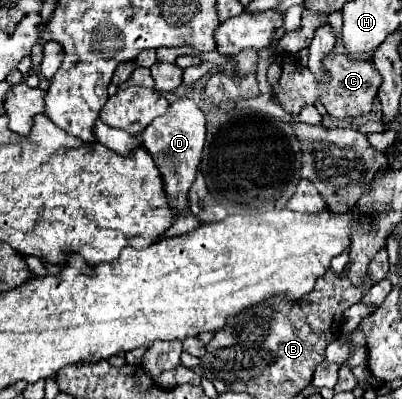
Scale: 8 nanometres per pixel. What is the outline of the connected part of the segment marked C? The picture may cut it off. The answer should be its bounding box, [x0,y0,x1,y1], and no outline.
[267,53,381,119]

